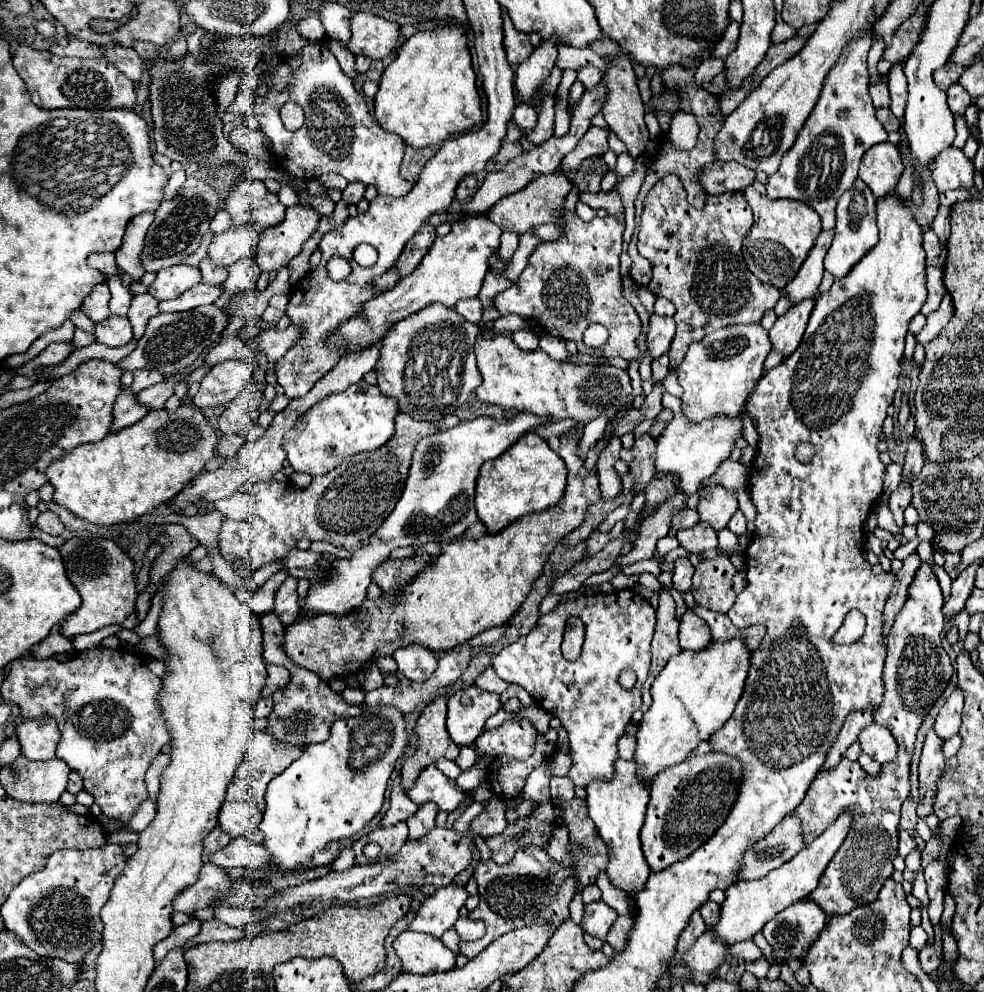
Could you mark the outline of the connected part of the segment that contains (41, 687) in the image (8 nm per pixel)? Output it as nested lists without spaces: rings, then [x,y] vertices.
[[[93,647],[77,653],[67,663],[59,663],[53,657],[45,661],[35,661],[31,657],[21,657],[11,663],[9,675],[1,685],[1,695],[5,701],[13,701],[21,707],[23,719],[33,719],[41,715],[55,717],[61,729],[61,743],[57,747],[57,757],[63,759],[71,771],[83,777],[85,791],[95,797],[95,803],[105,815],[119,819],[123,825],[129,823],[137,807],[147,799],[145,771],[161,747],[169,743],[169,733],[165,729],[157,695],[161,691],[161,679],[153,675],[139,655],[129,649],[107,649]]]

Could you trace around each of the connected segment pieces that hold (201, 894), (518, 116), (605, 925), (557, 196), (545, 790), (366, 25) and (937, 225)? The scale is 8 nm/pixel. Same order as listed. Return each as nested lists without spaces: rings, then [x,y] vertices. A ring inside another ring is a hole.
[[[205,863],[201,867],[199,881],[195,885],[187,887],[187,891],[181,891],[179,897],[175,899],[173,907],[175,907],[175,911],[191,915],[197,909],[209,907],[215,899],[223,899],[225,893],[231,891],[231,883],[233,883],[233,879],[227,875],[225,867]]]
[[[519,104],[513,112],[513,121],[523,129],[532,129],[535,127],[538,115],[532,106]]]
[[[597,901],[597,903],[589,903],[585,905],[585,915],[583,921],[579,923],[579,927],[583,929],[583,933],[589,933],[601,941],[605,941],[607,931],[611,929],[611,925],[617,919],[617,911],[611,909],[605,901]]]
[[[549,173],[549,175],[541,175],[535,181],[531,181],[523,191],[517,191],[509,197],[503,197],[493,209],[491,209],[491,221],[497,223],[503,231],[511,231],[517,235],[523,235],[525,231],[529,231],[535,225],[543,225],[543,223],[557,223],[565,217],[565,197],[569,193],[569,179],[561,173]]]
[[[547,765],[535,769],[529,779],[527,779],[527,785],[521,793],[521,799],[528,799],[529,801],[535,801],[535,803],[545,803],[551,799],[549,795],[549,779],[551,779],[551,771]]]
[[[355,13],[351,19],[351,31],[353,37],[347,43],[347,49],[353,55],[385,59],[397,47],[399,25],[371,13]]]
[[[941,207],[941,209],[939,209],[939,213],[937,213],[935,221],[933,221],[933,231],[939,235],[941,243],[945,245],[947,235],[949,235],[949,231],[951,231],[951,225],[949,225],[949,207]]]

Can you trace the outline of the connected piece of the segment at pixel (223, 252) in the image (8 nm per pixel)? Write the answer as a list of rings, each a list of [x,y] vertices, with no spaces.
[[[239,227],[213,235],[207,257],[215,267],[229,267],[239,259],[253,259],[259,235],[253,227]]]

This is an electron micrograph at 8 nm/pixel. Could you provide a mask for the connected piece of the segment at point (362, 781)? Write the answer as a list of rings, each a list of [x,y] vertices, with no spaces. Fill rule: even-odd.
[[[373,707],[369,713],[363,711],[357,717],[333,721],[327,741],[307,747],[307,751],[303,751],[297,761],[293,761],[269,783],[265,795],[267,809],[259,829],[265,833],[263,845],[269,849],[273,863],[279,865],[279,871],[287,871],[297,867],[297,863],[311,861],[313,853],[325,849],[331,841],[357,835],[379,813],[385,799],[387,781],[395,769],[397,759],[409,745],[409,733],[405,729],[407,715],[403,715],[397,707]]]

